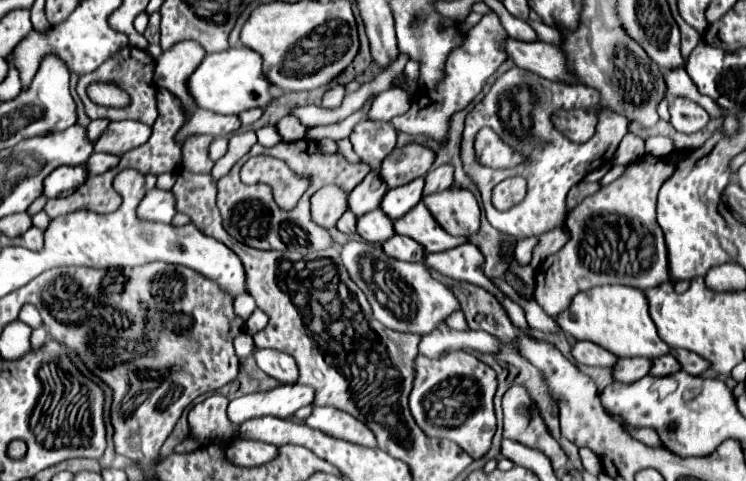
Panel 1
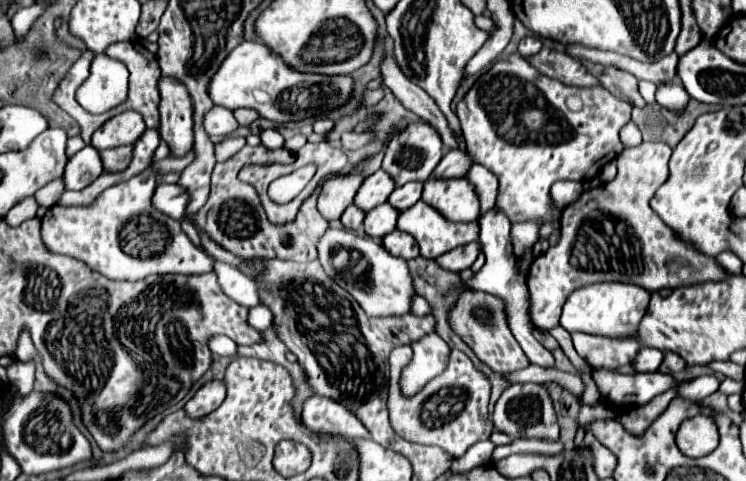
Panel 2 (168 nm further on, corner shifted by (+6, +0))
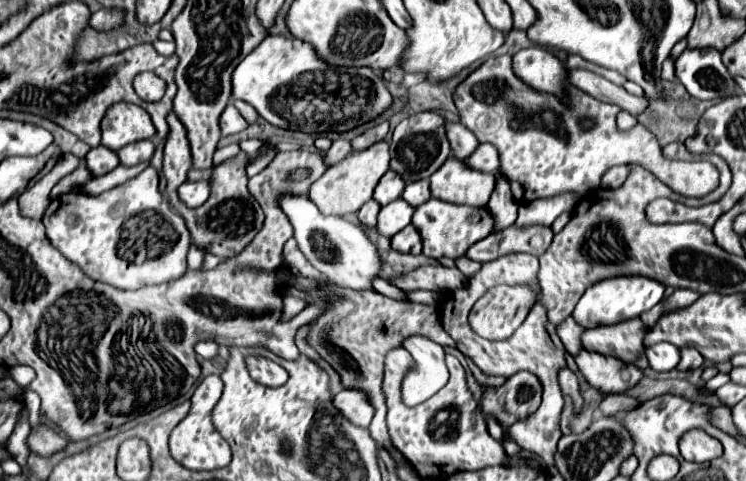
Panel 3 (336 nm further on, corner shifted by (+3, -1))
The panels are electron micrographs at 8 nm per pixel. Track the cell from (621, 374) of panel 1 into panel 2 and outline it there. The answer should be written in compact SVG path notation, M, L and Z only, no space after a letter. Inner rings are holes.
M642 346L642 350L638 352L638 358L634 358L634 370L636 372L656 372L662 358L664 358L662 350Z

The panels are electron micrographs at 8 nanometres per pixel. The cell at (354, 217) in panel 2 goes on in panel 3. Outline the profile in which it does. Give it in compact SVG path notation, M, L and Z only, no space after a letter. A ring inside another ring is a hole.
M375 199L367 201L367 203L359 209L359 221L361 221L363 225L367 225L367 227L375 227L375 225L377 225L379 209L381 209L381 205L379 205Z

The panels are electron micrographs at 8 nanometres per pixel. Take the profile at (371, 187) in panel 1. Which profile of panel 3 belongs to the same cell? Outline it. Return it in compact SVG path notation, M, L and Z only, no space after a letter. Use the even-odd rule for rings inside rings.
M389 169L389 171L381 177L381 181L379 181L373 197L377 199L377 203L387 205L387 203L391 203L391 201L395 201L395 199L401 197L405 185L407 185L407 183L401 179L401 175L397 175L395 171Z

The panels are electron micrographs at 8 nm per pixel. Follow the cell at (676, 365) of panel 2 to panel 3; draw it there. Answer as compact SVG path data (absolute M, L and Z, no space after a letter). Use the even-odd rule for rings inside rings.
M687 347L687 349L681 349L681 361L679 361L677 369L679 369L679 371L689 371L689 369L701 367L703 363L705 363L703 355L701 355L697 349Z

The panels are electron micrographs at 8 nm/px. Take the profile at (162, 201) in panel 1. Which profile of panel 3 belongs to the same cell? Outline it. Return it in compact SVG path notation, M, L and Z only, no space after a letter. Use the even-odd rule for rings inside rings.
M185 181L179 187L179 199L187 207L201 207L211 193L211 183L209 181Z

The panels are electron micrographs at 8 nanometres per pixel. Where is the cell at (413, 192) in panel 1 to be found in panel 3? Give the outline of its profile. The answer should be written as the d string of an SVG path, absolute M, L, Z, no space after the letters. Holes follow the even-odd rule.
M419 179L419 181L413 181L413 183L407 183L403 195L401 195L409 205L417 207L425 201L429 201L431 197L431 191L429 191L429 181L427 179Z

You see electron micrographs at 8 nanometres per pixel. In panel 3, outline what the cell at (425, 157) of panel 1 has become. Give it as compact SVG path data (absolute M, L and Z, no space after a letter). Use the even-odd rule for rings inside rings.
M419 111L407 119L403 119L391 137L391 169L397 171L407 183L417 179L427 179L433 171L441 167L441 163L451 155L451 147L447 141L445 119L435 111Z

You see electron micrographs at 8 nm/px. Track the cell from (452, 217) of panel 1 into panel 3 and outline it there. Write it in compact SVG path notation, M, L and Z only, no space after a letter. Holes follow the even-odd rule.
M449 157L431 175L431 195L447 203L485 207L495 187L495 175L471 169L463 161Z

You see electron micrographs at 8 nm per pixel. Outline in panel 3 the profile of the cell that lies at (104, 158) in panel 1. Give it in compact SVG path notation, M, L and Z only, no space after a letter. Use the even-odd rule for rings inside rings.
M137 141L137 143L131 143L117 151L117 155L125 167L133 167L137 163L149 161L153 157L153 153L155 153L153 141Z

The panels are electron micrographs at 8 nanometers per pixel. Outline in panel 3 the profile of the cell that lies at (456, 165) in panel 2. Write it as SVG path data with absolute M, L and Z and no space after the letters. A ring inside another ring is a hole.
M481 143L477 147L477 151L469 159L465 159L465 163L473 169L479 169L485 173L495 173L495 171L499 171L499 151L491 143Z

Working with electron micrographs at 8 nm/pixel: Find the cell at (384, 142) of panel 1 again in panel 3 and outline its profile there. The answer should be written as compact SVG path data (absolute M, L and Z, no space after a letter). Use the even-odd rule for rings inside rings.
M337 139L337 141L333 141L333 145L329 147L329 151L323 153L325 165L331 167L331 165L339 163L341 159L345 159L349 153L351 153L351 143L345 141L345 139Z

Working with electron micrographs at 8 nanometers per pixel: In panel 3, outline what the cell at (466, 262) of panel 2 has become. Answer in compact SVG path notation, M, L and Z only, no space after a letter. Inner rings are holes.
M511 225L503 231L495 231L493 235L489 235L489 239L481 239L481 243L475 243L467 251L467 257L479 263L495 261L511 253L529 253L541 257L549 249L551 241L553 241L551 227Z

